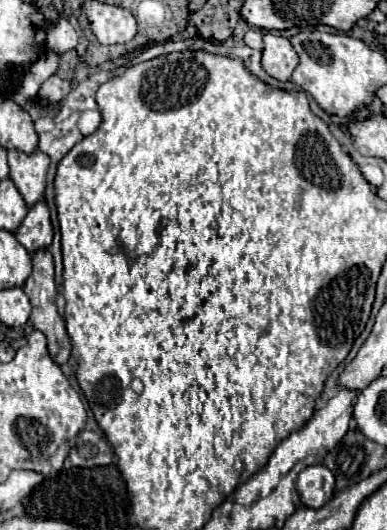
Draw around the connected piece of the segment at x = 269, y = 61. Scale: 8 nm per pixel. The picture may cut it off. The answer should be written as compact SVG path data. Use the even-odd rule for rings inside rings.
M265 33L265 49L261 63L271 77L279 81L289 81L295 67L299 65L299 55L295 55L295 49L291 47L289 39Z

